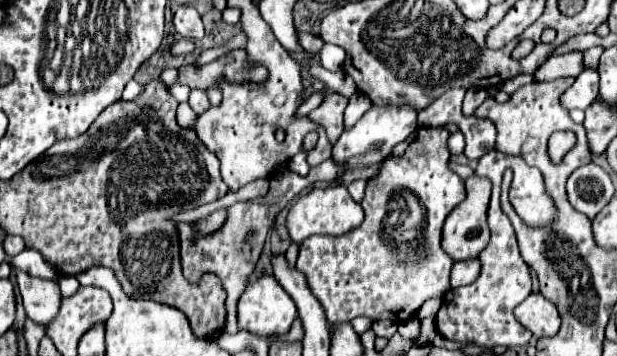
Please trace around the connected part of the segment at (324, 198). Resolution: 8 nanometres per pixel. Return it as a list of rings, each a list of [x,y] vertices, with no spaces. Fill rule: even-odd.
[[[326,187],[326,189],[312,189],[310,193],[302,195],[288,211],[286,217],[286,227],[288,235],[294,243],[300,243],[306,237],[312,235],[332,235],[332,237],[342,237],[350,233],[352,229],[360,227],[364,221],[364,211],[360,203],[356,203],[346,187]]]

